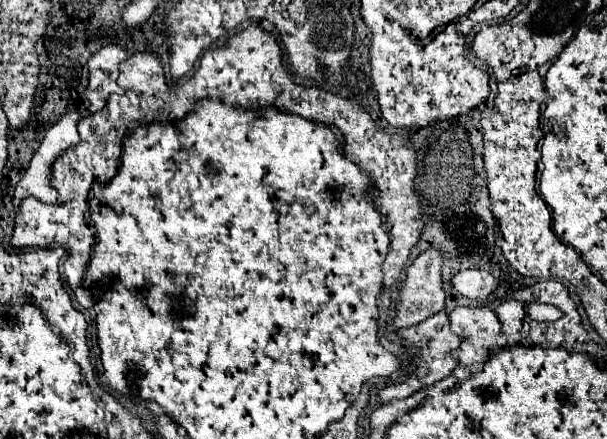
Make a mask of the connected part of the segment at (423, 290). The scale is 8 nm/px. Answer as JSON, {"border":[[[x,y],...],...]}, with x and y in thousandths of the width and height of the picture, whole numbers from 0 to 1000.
{"border":[[[715,563],[705,567],[699,576],[689,581],[689,590],[672,608],[669,617],[669,640],[662,649],[662,667],[659,667],[659,695],[656,695],[656,718],[649,727],[649,740],[659,745],[679,745],[689,740],[692,731],[731,708],[731,658],[728,658],[728,595],[731,595],[731,576]]]}

